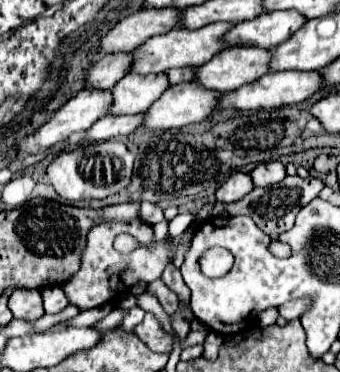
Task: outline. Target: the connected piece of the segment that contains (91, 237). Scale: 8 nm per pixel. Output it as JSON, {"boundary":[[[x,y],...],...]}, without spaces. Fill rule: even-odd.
{"boundary":[[[131,220],[131,222],[101,222],[97,226],[93,226],[87,234],[87,246],[85,252],[81,256],[81,268],[77,272],[77,276],[73,276],[73,280],[67,280],[65,284],[61,284],[61,290],[65,292],[65,296],[69,296],[69,304],[77,306],[79,310],[89,310],[89,308],[97,308],[101,304],[113,302],[119,294],[127,292],[129,288],[133,288],[139,282],[153,282],[157,278],[161,278],[165,266],[169,264],[169,240],[155,240],[153,236],[153,226],[143,224],[139,220]],[[121,232],[129,232],[139,240],[139,248],[133,254],[119,254],[113,248],[113,238]]]}

